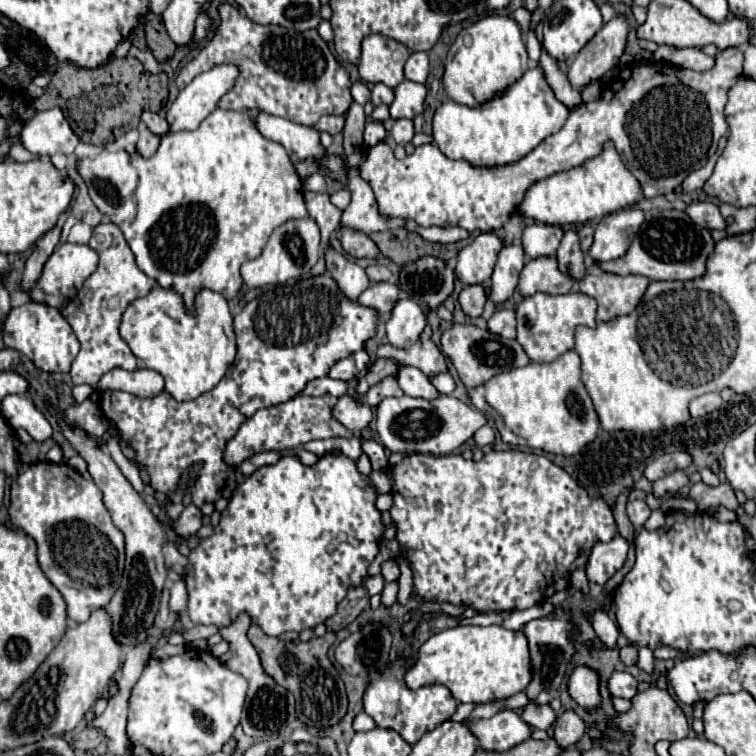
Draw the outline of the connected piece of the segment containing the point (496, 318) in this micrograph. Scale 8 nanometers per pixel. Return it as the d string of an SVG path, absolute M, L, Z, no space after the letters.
M498 309L488 321L488 329L500 337L516 339L516 313L508 309Z

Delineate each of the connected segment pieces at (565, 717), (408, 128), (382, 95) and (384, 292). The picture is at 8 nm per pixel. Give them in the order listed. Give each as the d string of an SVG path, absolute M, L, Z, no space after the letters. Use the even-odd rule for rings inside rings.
M564 711L554 723L554 739L560 747L566 749L582 739L584 729L586 729L584 721L574 711Z
M396 119L394 127L392 127L392 139L398 143L398 145L406 145L412 141L412 135L414 135L414 125L410 119Z
M376 83L372 87L372 105L378 107L378 105L390 105L394 101L394 89L386 87L384 83Z
M376 283L370 285L358 297L358 303L364 307L372 307L378 313L378 317L386 317L390 315L396 299L398 299L398 287L394 283Z

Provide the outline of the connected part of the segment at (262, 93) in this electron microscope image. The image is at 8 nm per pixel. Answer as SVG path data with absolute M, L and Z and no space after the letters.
M228 3L218 5L218 15L220 15L220 25L214 31L212 39L200 49L200 53L188 61L180 73L176 75L176 85L178 89L184 89L198 73L208 71L216 65L236 65L238 67L238 79L234 87L218 101L220 109L264 109L264 113L286 117L292 123L300 123L306 127L314 127L322 115L342 115L348 111L350 103L354 101L350 95L350 77L348 71L336 61L336 57L330 53L326 41L318 35L316 29L308 31L294 31L286 29L280 25L258 25L250 21L246 15L240 15L240 11Z

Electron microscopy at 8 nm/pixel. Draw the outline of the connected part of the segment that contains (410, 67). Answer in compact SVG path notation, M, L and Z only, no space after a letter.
M412 53L406 61L406 67L404 67L404 75L406 79L410 81L416 81L416 83L424 83L426 77L428 77L428 55L426 53Z

